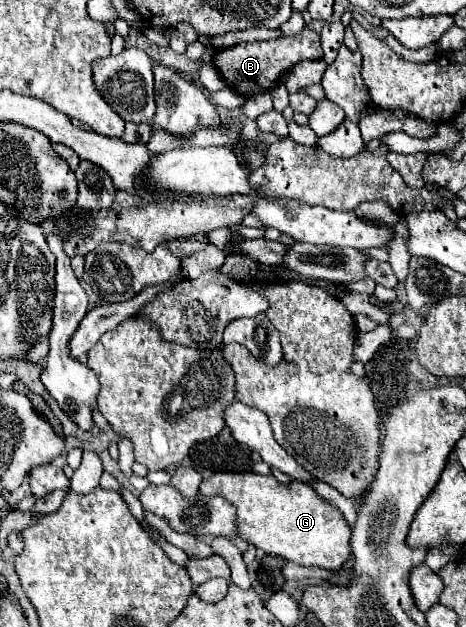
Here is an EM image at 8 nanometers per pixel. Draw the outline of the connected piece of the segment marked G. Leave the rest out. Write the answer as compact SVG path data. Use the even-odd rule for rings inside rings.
M217 472L201 482L199 492L227 498L237 508L239 536L267 554L281 556L299 566L317 566L325 570L339 570L351 556L351 528L345 516L303 482L279 484L271 474Z

